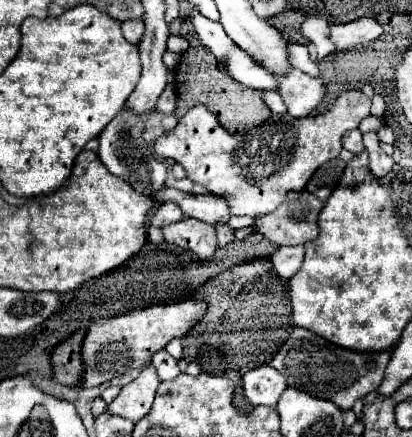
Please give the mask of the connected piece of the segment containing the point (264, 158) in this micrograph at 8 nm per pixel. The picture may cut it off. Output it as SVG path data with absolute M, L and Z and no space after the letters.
M344 91L332 109L314 115L314 119L272 115L266 123L248 135L230 135L218 119L204 107L196 105L176 125L174 131L154 143L154 153L162 159L174 159L194 183L228 201L232 215L268 215L280 205L288 191L300 191L312 173L328 159L342 151L342 135L360 125L370 115L372 99L362 91Z

